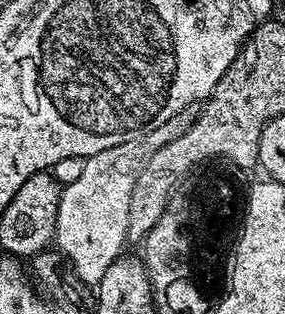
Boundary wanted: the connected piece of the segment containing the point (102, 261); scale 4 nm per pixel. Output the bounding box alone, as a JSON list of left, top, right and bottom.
[54,108,196,286]

